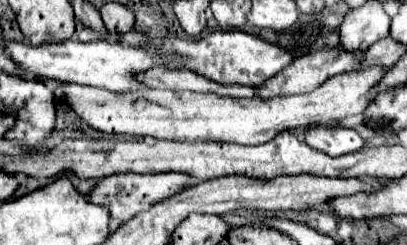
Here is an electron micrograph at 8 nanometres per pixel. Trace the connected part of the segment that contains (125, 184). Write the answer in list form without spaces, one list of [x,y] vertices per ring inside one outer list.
[[[118,173],[104,177],[96,183],[96,187],[90,193],[90,199],[98,205],[106,205],[110,209],[110,215],[114,223],[124,223],[132,219],[136,213],[146,211],[152,203],[158,203],[160,199],[170,197],[170,187],[172,195],[178,191],[184,191],[188,187],[190,175],[186,173],[148,173],[148,175],[138,175],[138,173]]]

